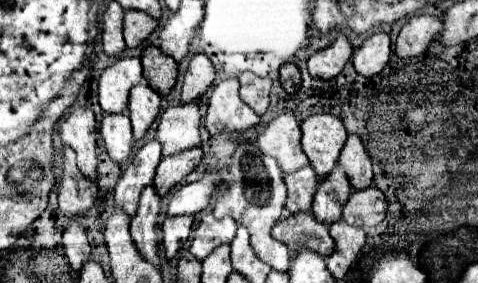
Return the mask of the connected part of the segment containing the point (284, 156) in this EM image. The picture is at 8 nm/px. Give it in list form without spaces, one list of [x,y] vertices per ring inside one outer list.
[[[284,111],[258,133],[258,147],[262,153],[276,157],[282,171],[288,173],[308,163],[308,157],[300,147],[300,137],[302,133],[296,115]]]

